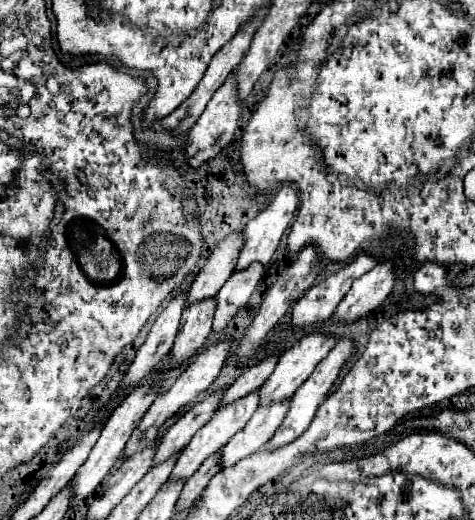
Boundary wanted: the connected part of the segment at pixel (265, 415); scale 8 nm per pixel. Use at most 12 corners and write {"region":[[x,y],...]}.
{"region":[[290,400],[258,406],[224,446],[222,466],[260,450],[282,424]]}

